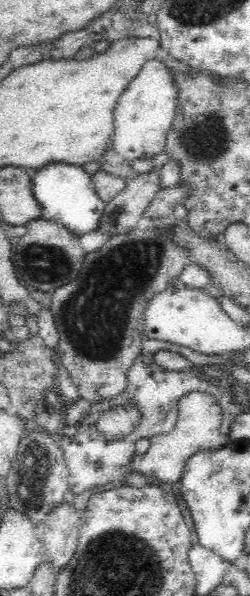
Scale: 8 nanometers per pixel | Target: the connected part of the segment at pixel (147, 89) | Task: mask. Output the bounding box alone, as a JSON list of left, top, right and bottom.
[110,57,177,163]

